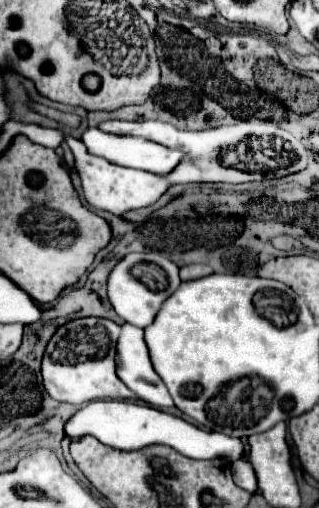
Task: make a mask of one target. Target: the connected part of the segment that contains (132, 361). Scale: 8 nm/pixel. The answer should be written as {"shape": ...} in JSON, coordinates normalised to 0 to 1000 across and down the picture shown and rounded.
{"shape":[[[386,638],[367,673],[367,736],[455,791],[517,803],[542,799],[524,760],[473,717],[448,650],[417,638]]]}

